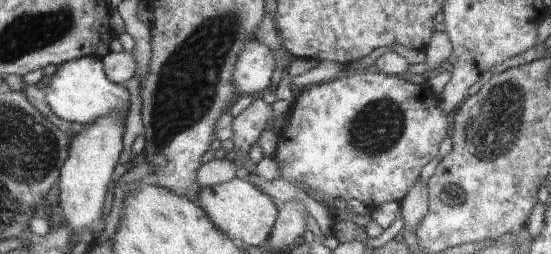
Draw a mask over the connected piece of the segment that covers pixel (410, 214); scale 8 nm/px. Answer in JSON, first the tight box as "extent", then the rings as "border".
{"extent":[401,180,428,235],"border":[[[417,180],[401,202],[404,231],[416,235],[416,227],[424,219],[424,215],[427,215],[428,205],[427,186],[422,181]]]}

